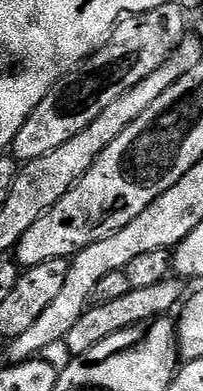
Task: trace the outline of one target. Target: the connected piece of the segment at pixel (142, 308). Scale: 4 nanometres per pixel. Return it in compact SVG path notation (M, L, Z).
M172 276L161 280L161 284L152 284L149 288L131 289L129 292L125 292L125 296L120 296L118 300L92 305L81 316L81 320L77 320L77 324L73 324L73 329L70 330L69 336L65 340L68 355L84 354L89 352L89 348L97 348L97 344L101 344L101 340L113 336L117 332L128 330L131 326L146 324L152 318L170 315L180 305L181 299L184 297L182 285L184 286L184 283L178 277Z

